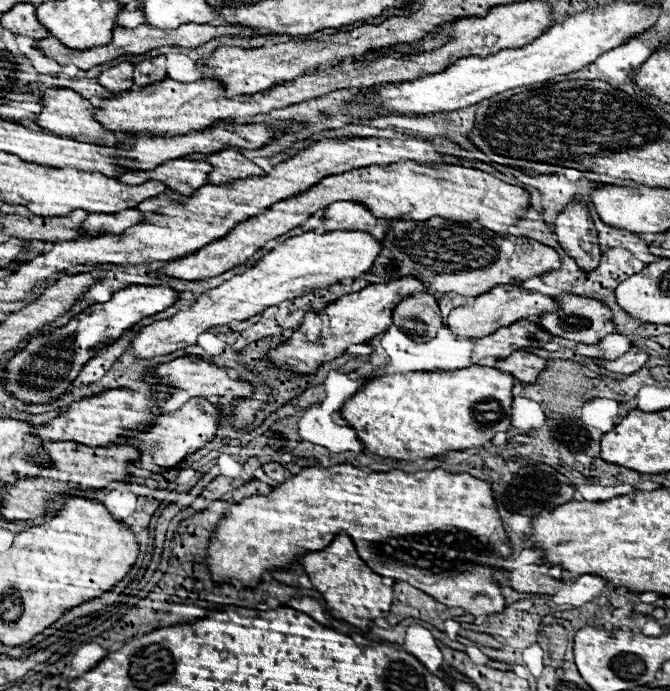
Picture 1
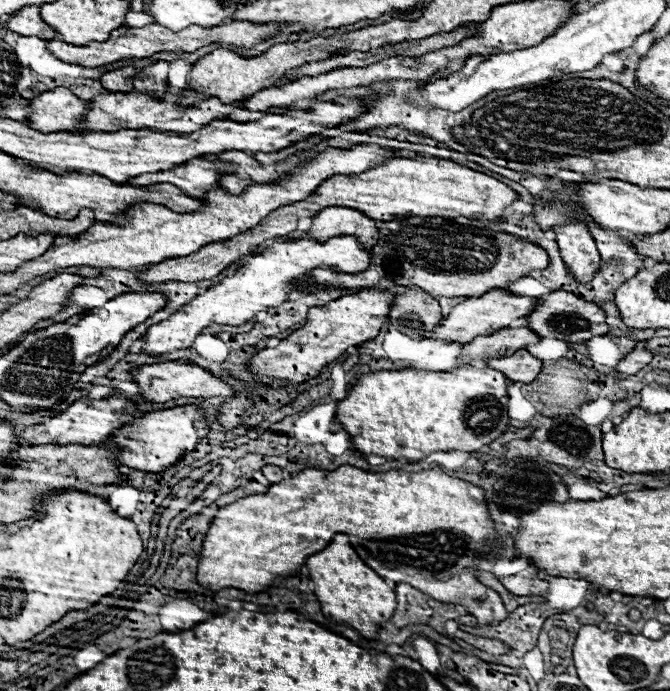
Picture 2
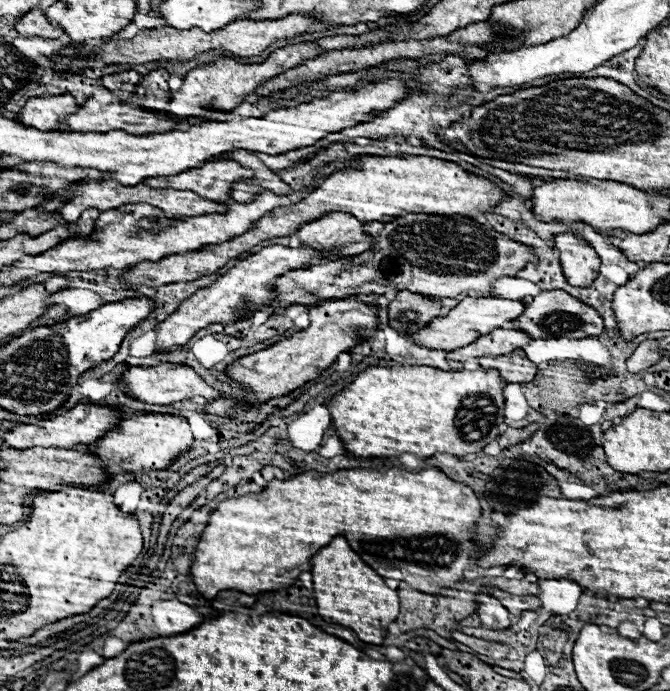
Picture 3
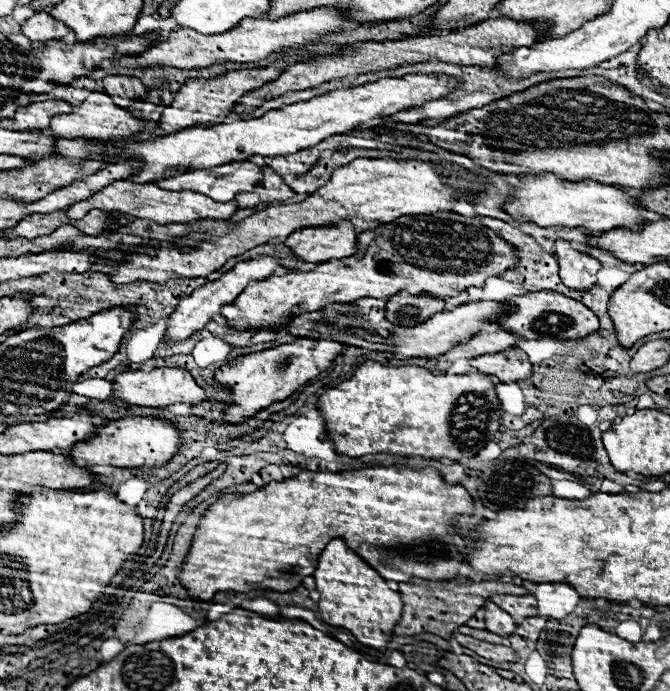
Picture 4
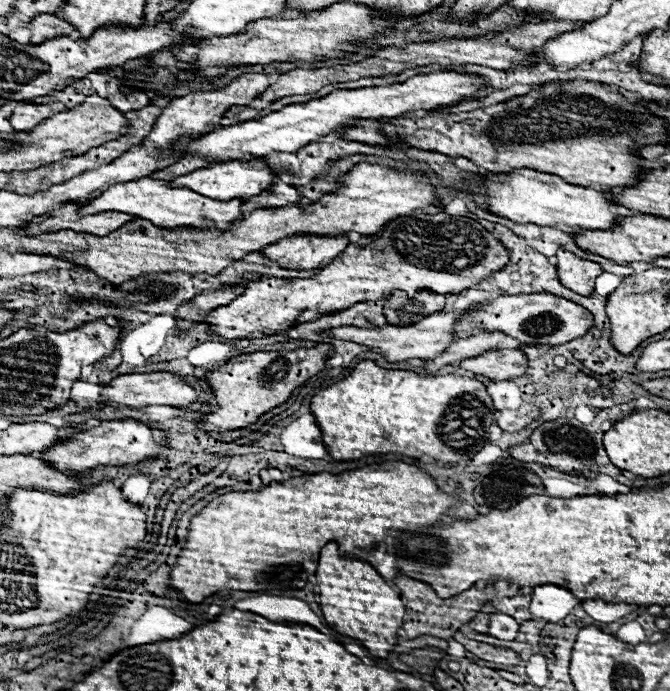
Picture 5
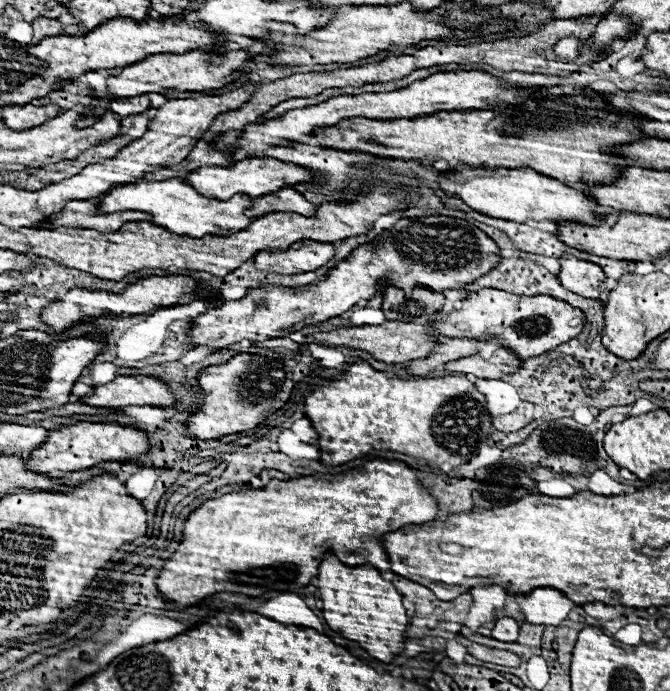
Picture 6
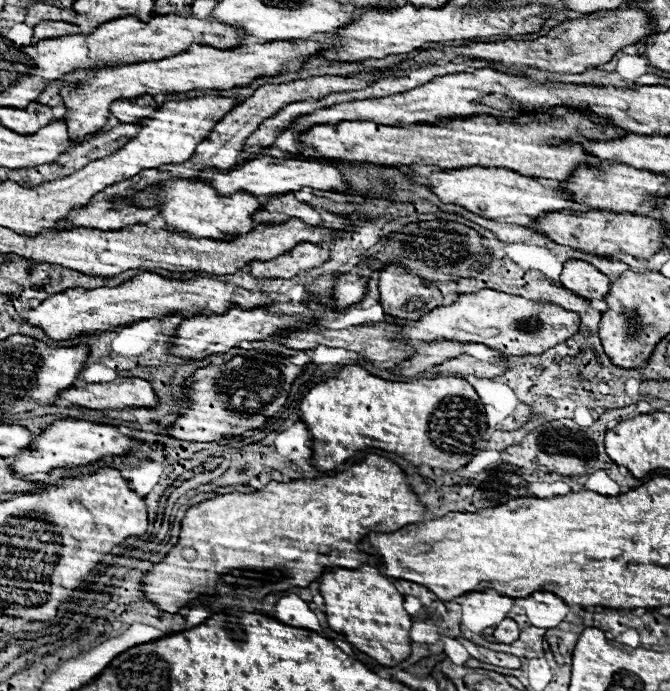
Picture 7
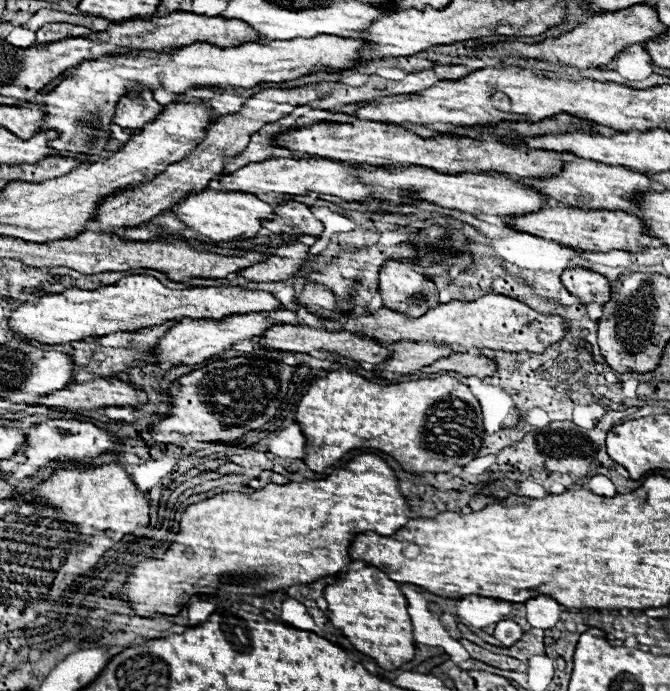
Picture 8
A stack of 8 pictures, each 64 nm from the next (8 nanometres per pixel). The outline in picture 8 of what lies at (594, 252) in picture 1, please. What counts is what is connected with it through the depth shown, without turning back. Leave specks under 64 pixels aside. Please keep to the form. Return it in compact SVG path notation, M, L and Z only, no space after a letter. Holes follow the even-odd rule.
M568 268L562 274L562 284L570 294L574 294L580 304L606 304L610 300L610 282L592 270L586 268Z

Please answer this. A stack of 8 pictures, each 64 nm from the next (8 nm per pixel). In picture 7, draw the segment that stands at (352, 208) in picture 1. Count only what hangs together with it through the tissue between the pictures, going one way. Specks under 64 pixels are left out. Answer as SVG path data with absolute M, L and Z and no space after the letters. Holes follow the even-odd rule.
M300 242L296 244L290 252L266 260L266 262L252 262L250 264L250 274L254 278L294 278L300 272L306 272L314 266L320 266L328 260L330 250L316 248L310 242Z

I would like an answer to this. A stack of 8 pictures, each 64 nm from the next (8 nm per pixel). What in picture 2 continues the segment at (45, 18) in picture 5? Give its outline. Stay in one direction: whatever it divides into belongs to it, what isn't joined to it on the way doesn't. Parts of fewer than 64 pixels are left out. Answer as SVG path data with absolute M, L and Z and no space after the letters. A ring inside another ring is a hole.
M26 6L8 20L8 28L20 36L38 36L42 40L54 40L58 32L44 24L40 16L40 6Z

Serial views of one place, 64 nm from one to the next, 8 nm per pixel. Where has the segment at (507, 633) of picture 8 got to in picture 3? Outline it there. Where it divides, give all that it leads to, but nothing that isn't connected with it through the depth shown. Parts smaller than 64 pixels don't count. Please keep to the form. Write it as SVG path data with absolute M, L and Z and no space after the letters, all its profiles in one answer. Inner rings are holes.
M476 594L478 600L478 616L482 620L484 628L492 628L492 630L506 630L510 628L510 612L490 594Z

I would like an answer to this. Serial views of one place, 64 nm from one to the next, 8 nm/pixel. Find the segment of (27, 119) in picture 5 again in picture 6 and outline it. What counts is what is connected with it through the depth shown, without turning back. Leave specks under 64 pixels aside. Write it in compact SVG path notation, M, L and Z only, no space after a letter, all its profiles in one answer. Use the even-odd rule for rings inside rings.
M4 106L2 108L2 118L4 124L12 130L28 130L28 128L36 128L38 124L44 124L46 120L50 120L52 116L58 114L58 106Z

